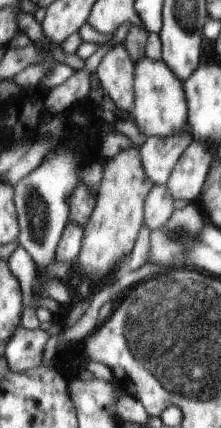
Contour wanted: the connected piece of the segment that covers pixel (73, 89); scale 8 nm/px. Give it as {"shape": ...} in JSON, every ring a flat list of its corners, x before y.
{"shape":[[129,21,121,23,112,34,110,40,104,45,97,45,96,51,90,51,90,57,84,61,82,69,78,70,72,77,69,77,60,85,57,85,48,91,48,95,45,95,42,98,42,105,44,105,44,109,47,111,46,114,66,114,79,100,89,96,89,75,96,71,99,61,110,47,121,43,125,39,125,35,130,25,131,23]]}

